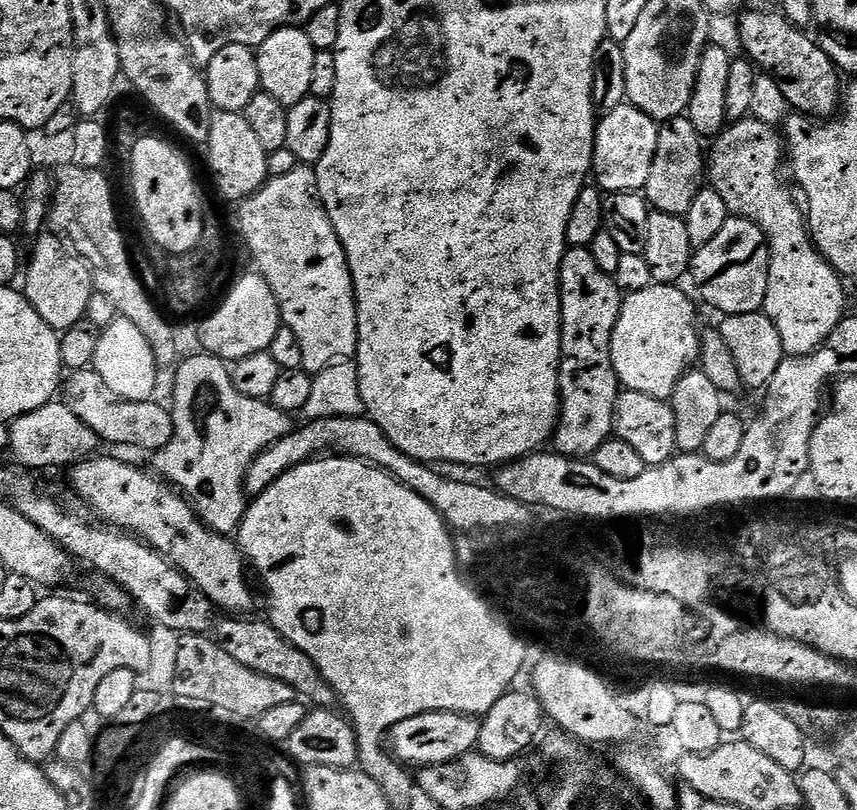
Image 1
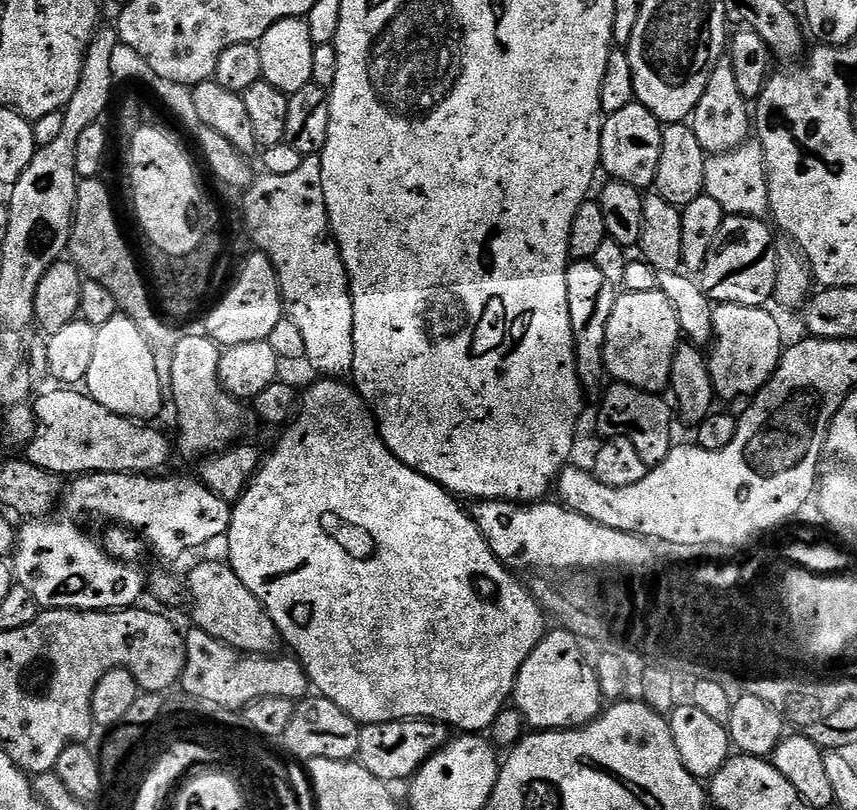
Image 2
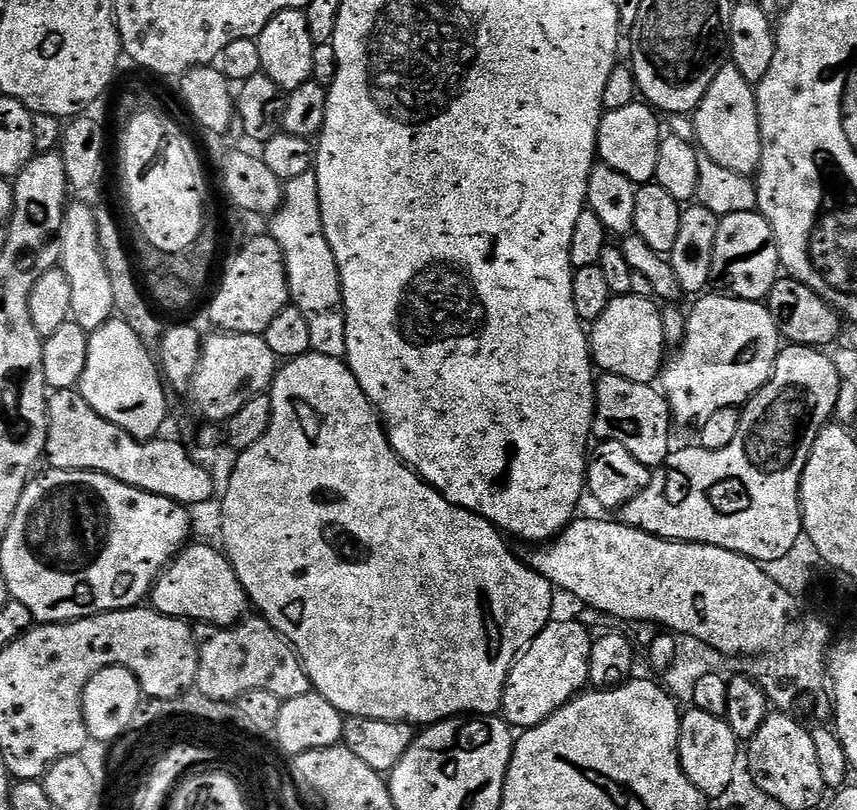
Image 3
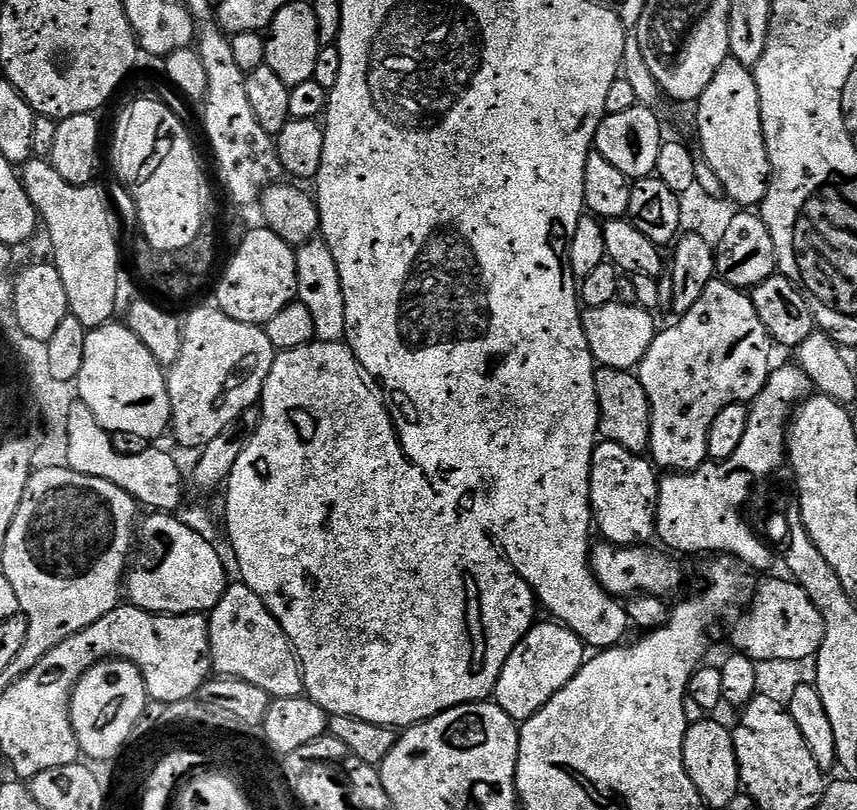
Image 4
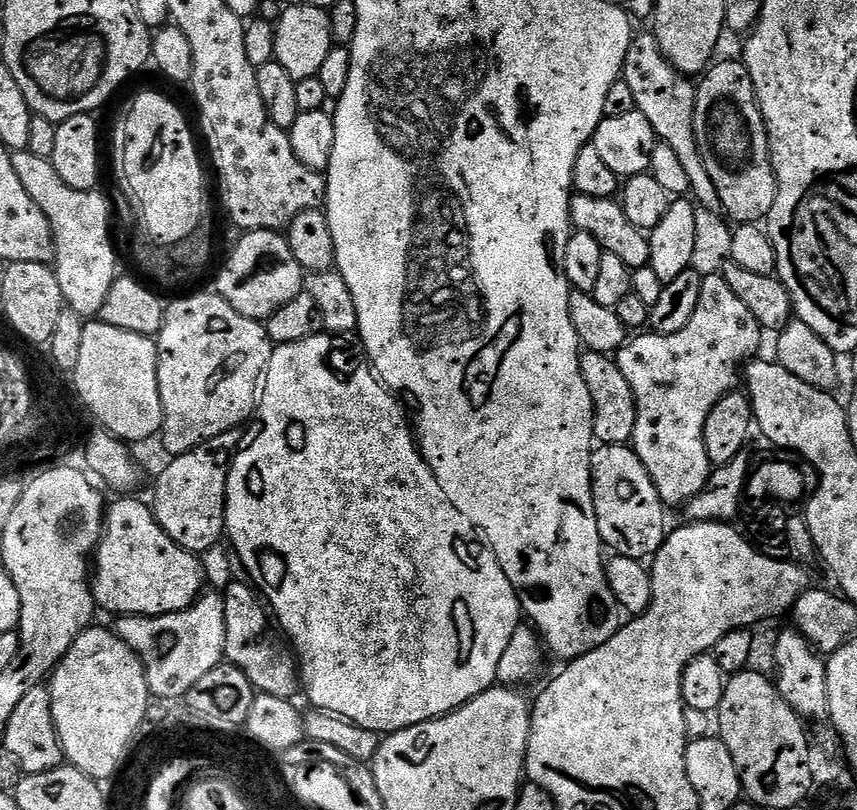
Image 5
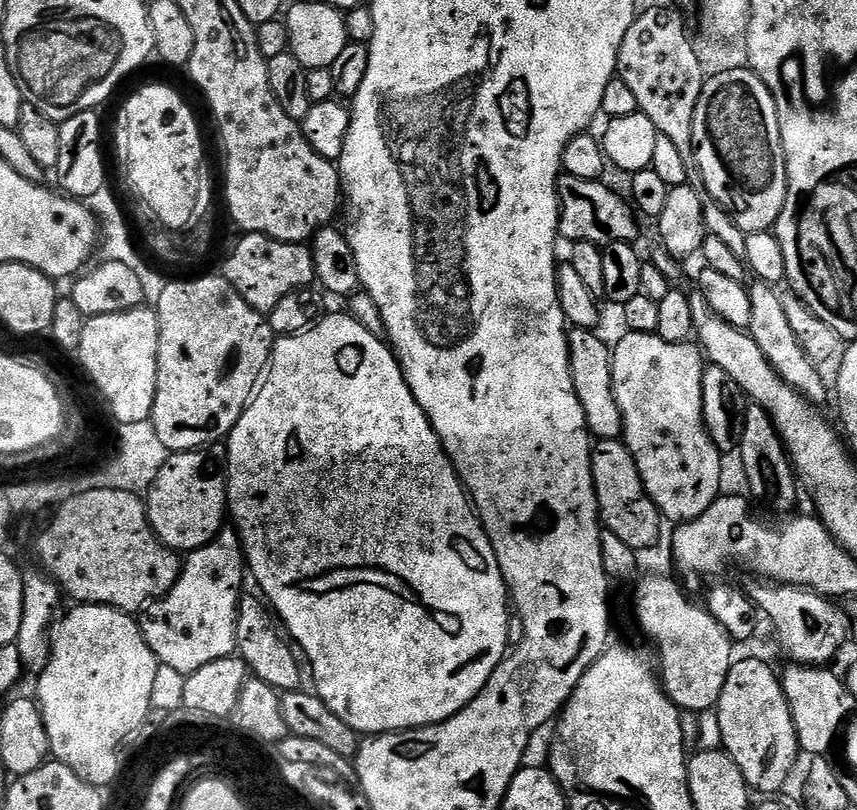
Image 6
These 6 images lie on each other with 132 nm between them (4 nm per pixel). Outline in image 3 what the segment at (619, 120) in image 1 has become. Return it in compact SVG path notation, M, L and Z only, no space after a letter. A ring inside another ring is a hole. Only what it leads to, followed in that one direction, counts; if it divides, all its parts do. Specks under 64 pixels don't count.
M644 102L622 106L622 110L605 112L600 117L600 129L596 143L599 159L614 170L618 170L618 174L626 174L626 178L630 178L637 186L653 183L658 170L658 150L662 139L659 118L661 119Z

